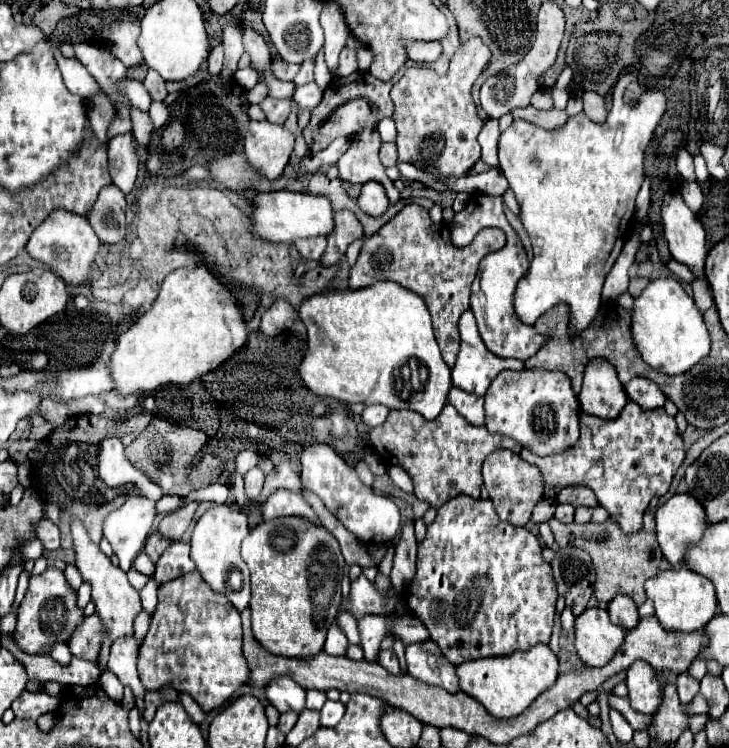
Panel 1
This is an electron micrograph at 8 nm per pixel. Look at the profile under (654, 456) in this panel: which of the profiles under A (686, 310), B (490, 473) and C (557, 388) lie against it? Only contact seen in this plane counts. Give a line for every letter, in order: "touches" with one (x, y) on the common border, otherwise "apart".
A: apart
B: touches (538, 470)
C: touches (557, 452)

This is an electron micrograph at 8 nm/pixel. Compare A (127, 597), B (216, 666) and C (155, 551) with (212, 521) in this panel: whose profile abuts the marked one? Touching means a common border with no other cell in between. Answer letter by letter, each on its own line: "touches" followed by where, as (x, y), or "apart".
A: apart
B: touches (216, 591)
C: apart

